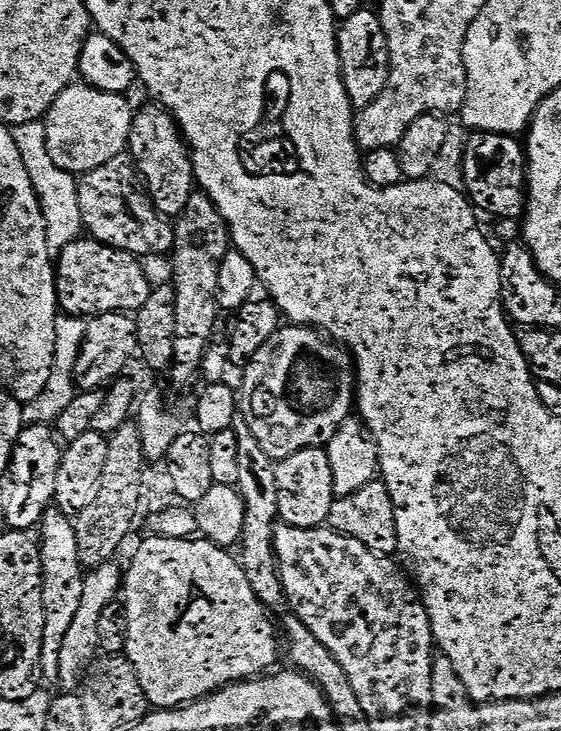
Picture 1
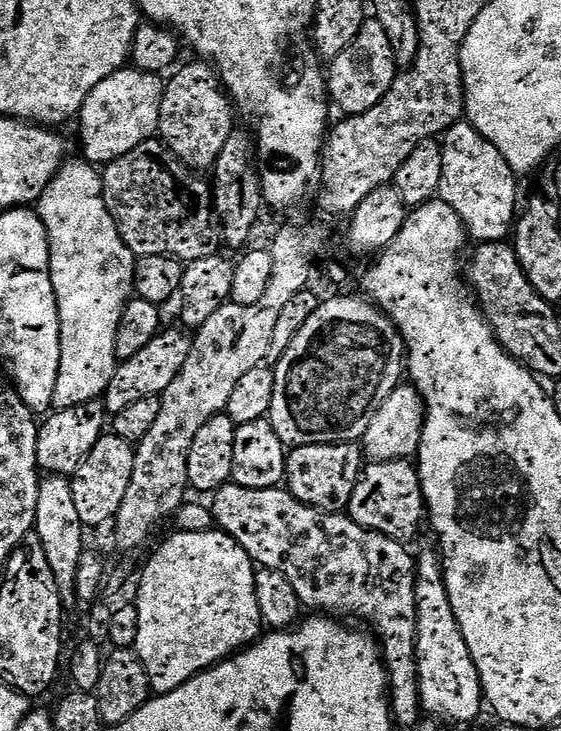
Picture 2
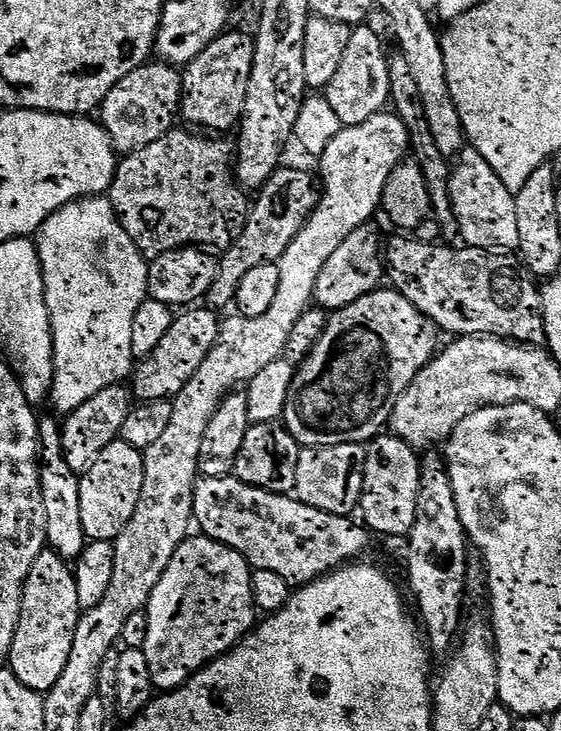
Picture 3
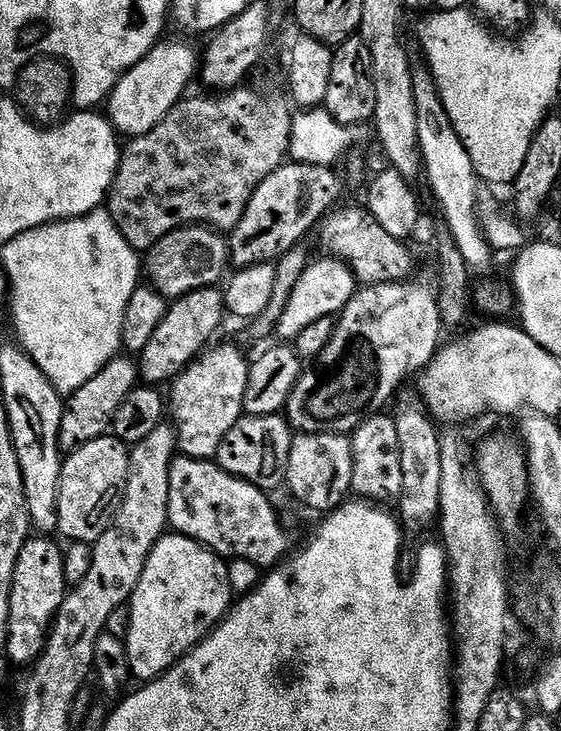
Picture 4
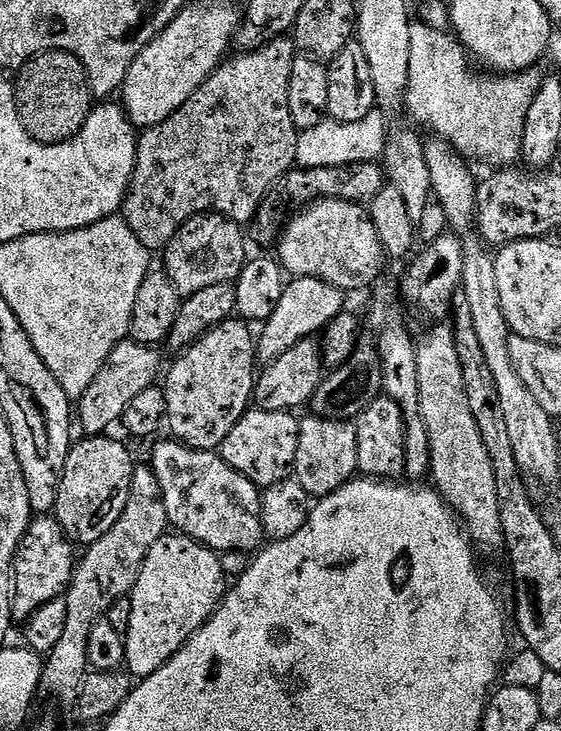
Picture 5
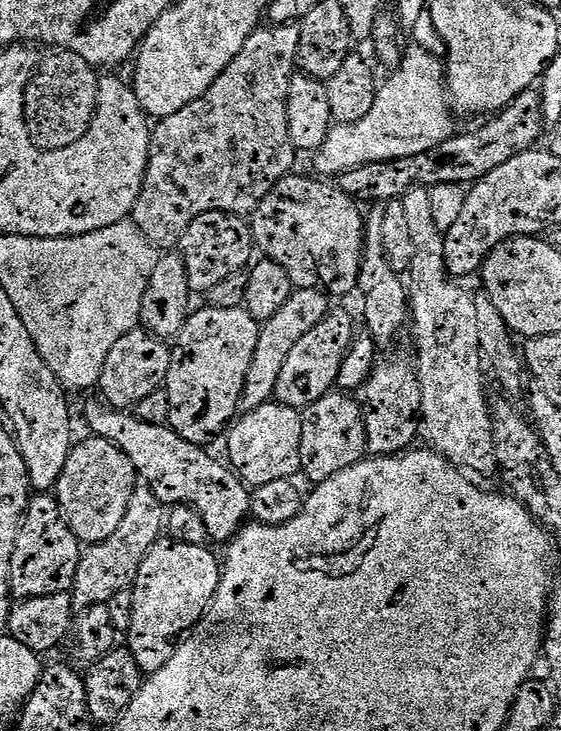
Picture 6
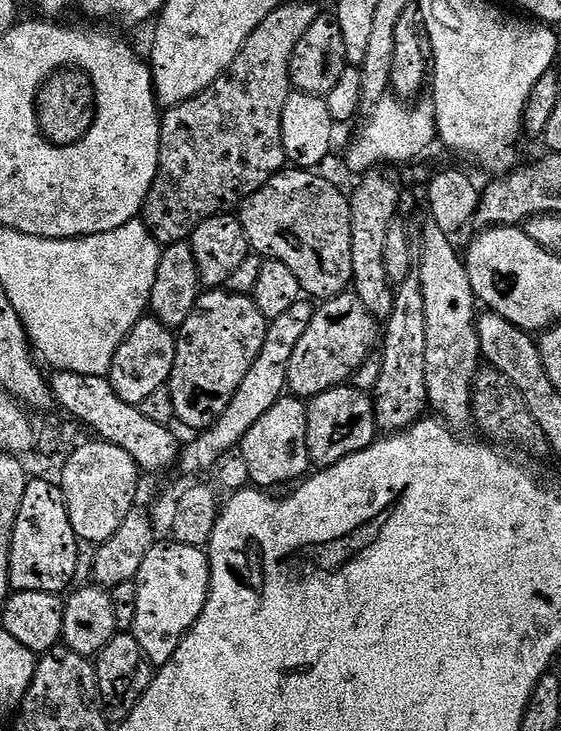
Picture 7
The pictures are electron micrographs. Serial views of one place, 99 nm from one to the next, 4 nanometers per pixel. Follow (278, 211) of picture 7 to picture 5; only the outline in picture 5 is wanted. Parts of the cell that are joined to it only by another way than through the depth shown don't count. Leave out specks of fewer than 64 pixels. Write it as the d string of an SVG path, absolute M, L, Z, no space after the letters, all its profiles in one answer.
M317 198L312 203L303 205L297 212L300 213L283 225L278 241L278 260L289 277L317 276L345 294L351 293L351 288L364 288L367 284L377 283L375 280L386 265L386 257L383 246L378 242L378 230L374 230L367 211L361 205L353 204L351 200Z

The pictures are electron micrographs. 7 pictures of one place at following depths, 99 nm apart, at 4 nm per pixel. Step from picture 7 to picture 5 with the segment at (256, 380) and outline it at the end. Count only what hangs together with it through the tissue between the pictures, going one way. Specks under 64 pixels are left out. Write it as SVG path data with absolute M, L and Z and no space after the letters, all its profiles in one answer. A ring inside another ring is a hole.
M297 276L289 279L284 292L274 306L273 313L263 321L261 332L256 340L256 359L261 365L267 366L275 362L290 346L298 346L298 342L323 333L340 312L345 311L345 293L332 284L320 280L317 276ZM316 332L316 333L315 333Z

